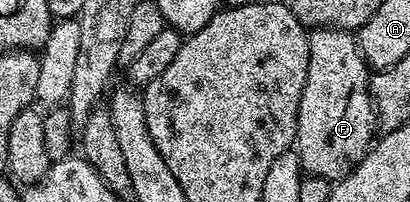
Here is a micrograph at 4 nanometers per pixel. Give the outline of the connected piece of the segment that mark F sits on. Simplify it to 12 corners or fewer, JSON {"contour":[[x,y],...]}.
{"contour":[[309,31],[294,151],[335,182],[378,132],[351,31]]}

